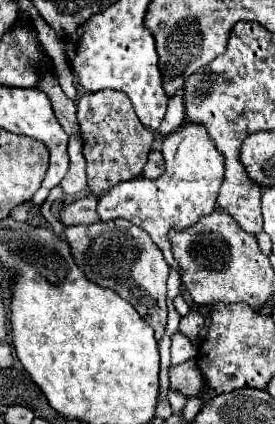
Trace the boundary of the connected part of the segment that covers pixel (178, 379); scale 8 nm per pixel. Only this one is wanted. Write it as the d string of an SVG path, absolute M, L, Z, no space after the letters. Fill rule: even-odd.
M195 361L171 367L169 377L171 377L171 389L179 391L185 397L197 397L203 391L203 377L199 377L199 367Z

